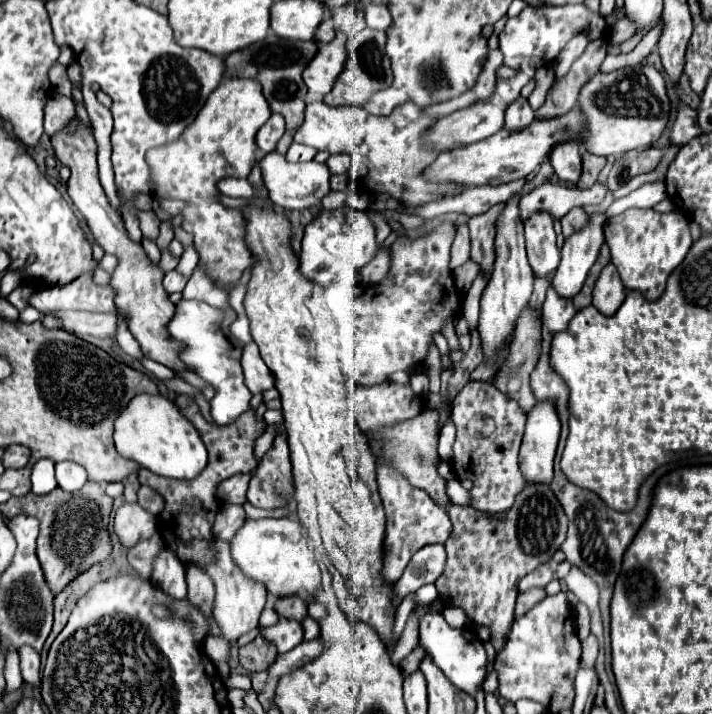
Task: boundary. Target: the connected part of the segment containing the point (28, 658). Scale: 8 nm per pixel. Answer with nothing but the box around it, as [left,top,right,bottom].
[19,645,41,687]

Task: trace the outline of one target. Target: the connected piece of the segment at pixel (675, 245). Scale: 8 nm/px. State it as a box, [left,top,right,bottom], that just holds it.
[605,209,693,301]

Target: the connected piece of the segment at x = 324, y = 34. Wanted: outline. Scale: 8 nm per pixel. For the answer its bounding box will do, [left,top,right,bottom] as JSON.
[315,19,335,43]

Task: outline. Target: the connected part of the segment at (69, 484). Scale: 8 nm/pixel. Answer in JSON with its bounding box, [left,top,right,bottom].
[55,461,87,493]

